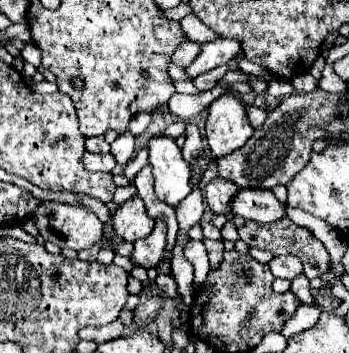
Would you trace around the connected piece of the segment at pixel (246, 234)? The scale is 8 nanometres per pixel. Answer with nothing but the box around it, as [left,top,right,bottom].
[233,217,331,279]

